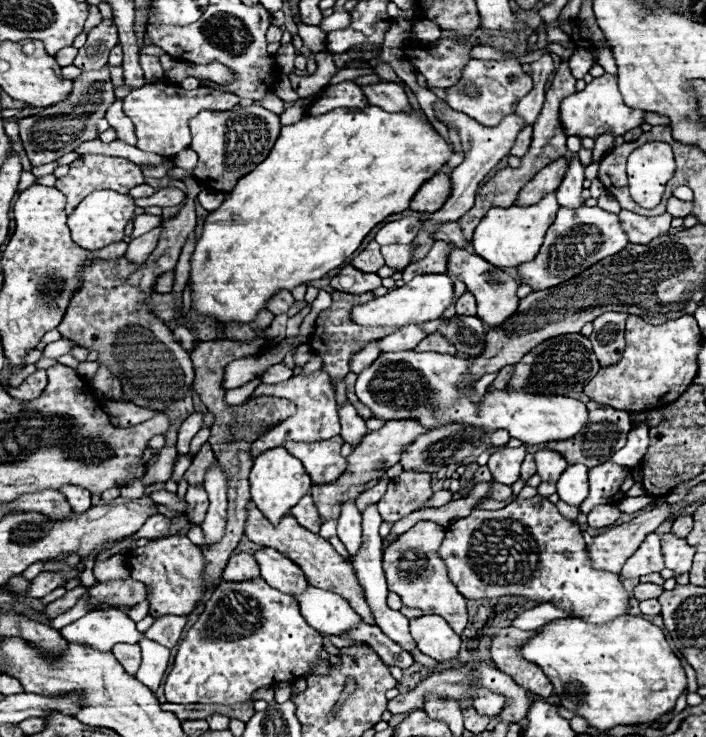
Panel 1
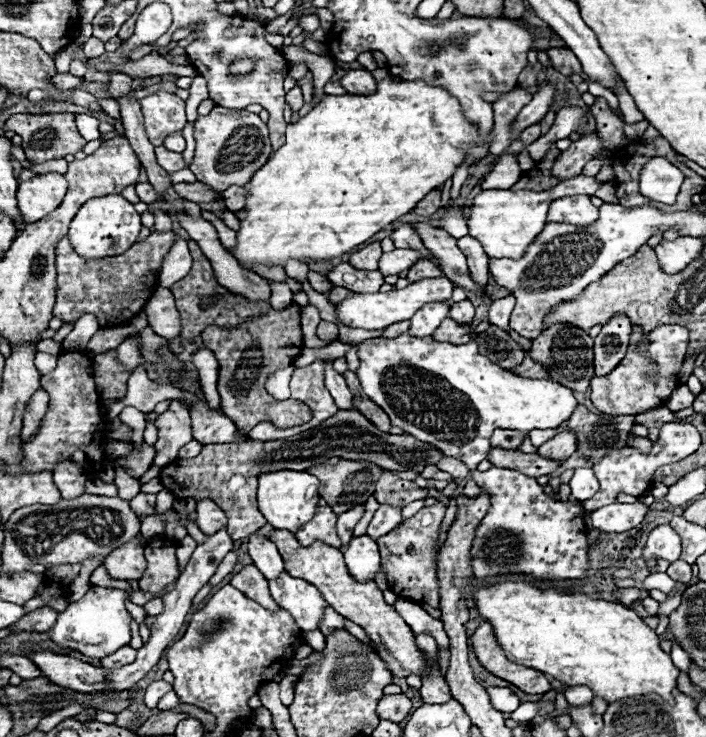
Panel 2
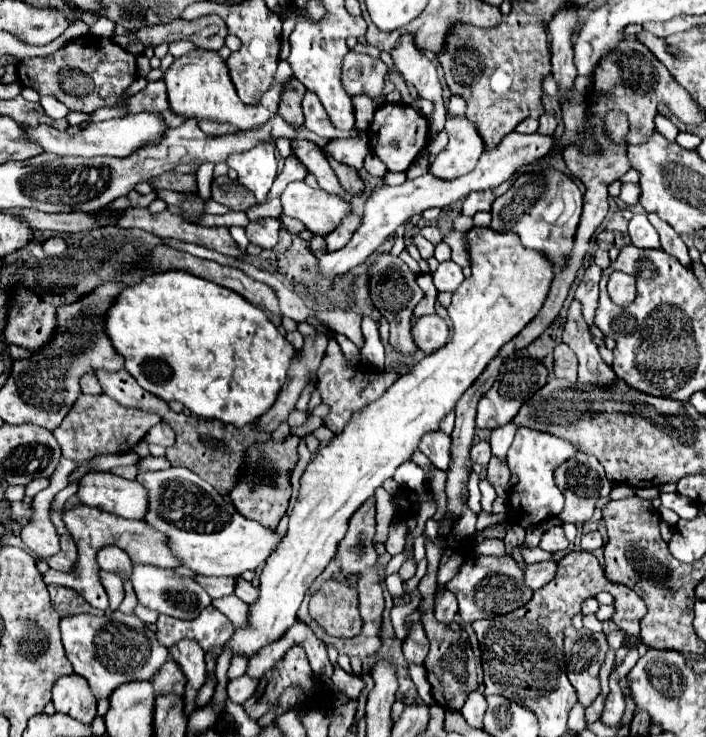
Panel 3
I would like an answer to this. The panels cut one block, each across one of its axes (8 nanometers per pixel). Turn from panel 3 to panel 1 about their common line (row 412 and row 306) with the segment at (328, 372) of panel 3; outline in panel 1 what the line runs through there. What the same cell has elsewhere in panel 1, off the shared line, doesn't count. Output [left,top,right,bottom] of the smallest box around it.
[310,290,396,380]

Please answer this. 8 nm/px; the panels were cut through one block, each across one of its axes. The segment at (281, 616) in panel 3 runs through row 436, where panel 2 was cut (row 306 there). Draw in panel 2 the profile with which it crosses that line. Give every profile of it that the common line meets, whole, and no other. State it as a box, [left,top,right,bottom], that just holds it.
[334,278,454,330]

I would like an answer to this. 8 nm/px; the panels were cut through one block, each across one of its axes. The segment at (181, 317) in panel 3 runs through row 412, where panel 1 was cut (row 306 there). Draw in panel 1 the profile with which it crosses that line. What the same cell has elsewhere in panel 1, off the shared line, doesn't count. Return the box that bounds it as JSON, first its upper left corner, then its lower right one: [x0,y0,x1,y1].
[190,106,452,322]

